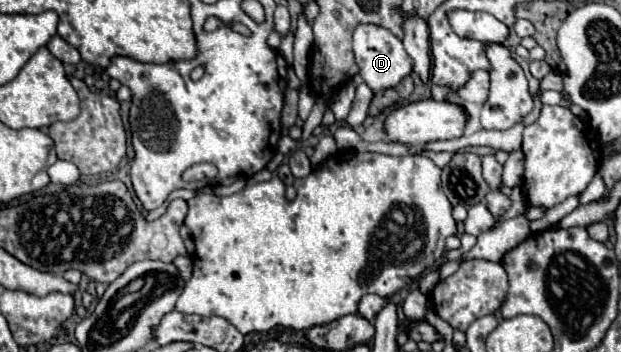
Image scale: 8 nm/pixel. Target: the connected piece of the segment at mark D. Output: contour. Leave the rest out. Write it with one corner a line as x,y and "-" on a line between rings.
359,25
353,33
353,53
359,67
359,75
365,79
365,83
371,87
373,93
385,91
389,87
395,87
405,75
413,71
411,57
405,53
403,43
389,33
387,29
379,25

